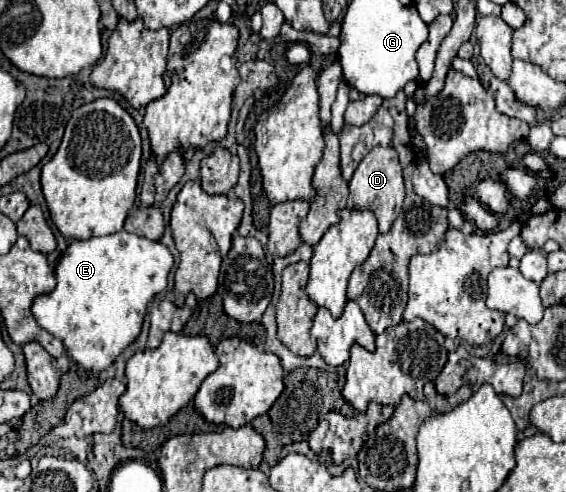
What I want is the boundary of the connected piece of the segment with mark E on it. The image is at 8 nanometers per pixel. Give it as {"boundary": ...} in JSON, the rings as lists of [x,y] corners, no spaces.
{"boundary":[[[125,229],[105,237],[91,237],[87,241],[71,241],[55,269],[57,287],[49,295],[37,295],[31,313],[41,329],[63,341],[69,359],[75,361],[79,369],[99,373],[113,365],[113,361],[139,337],[147,305],[155,295],[165,291],[171,267],[173,255],[163,243],[137,237]]]}

